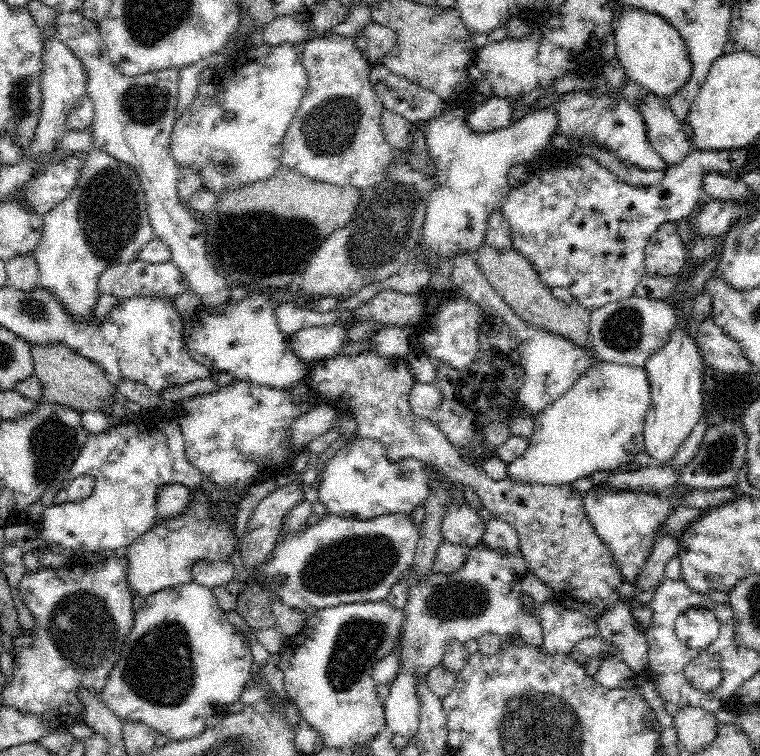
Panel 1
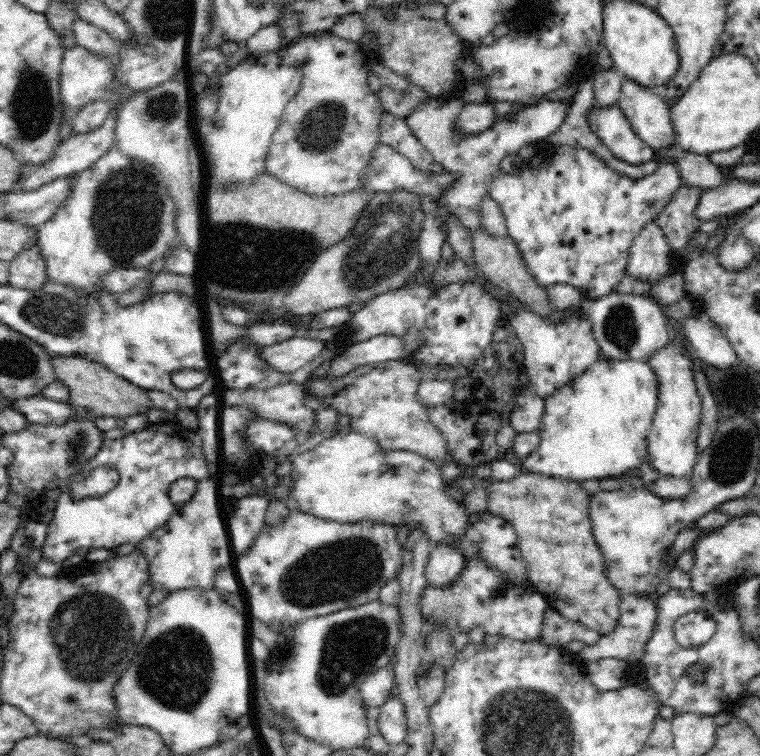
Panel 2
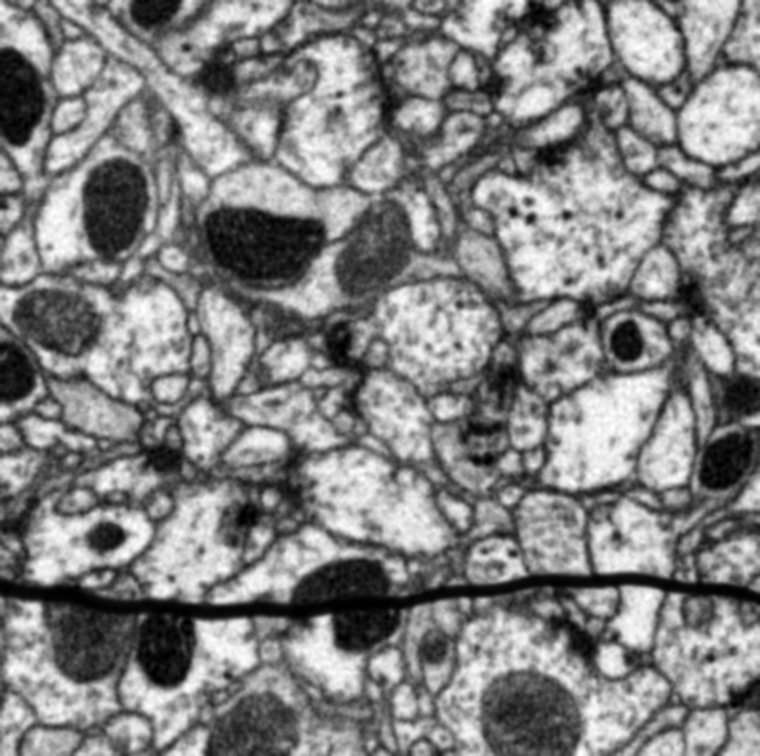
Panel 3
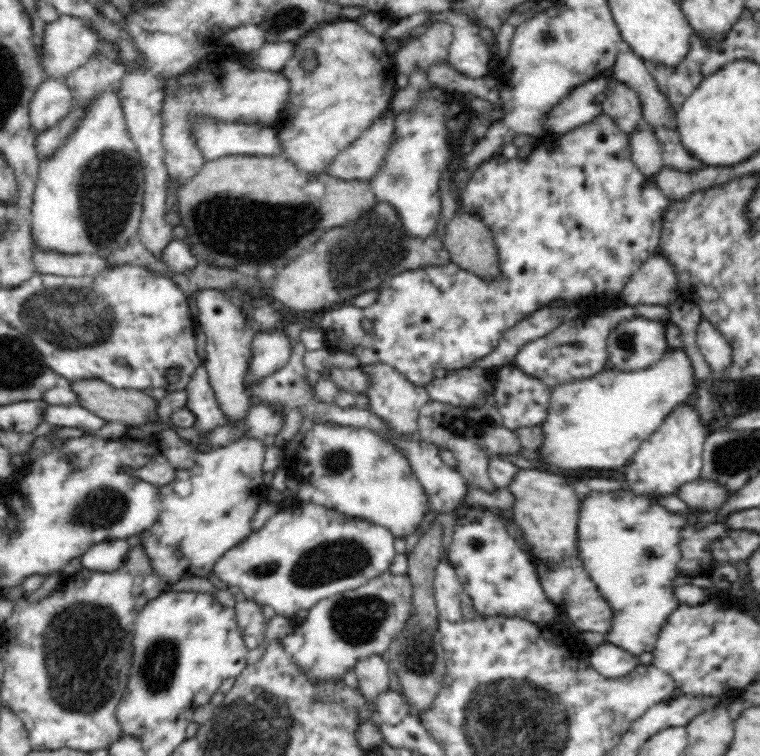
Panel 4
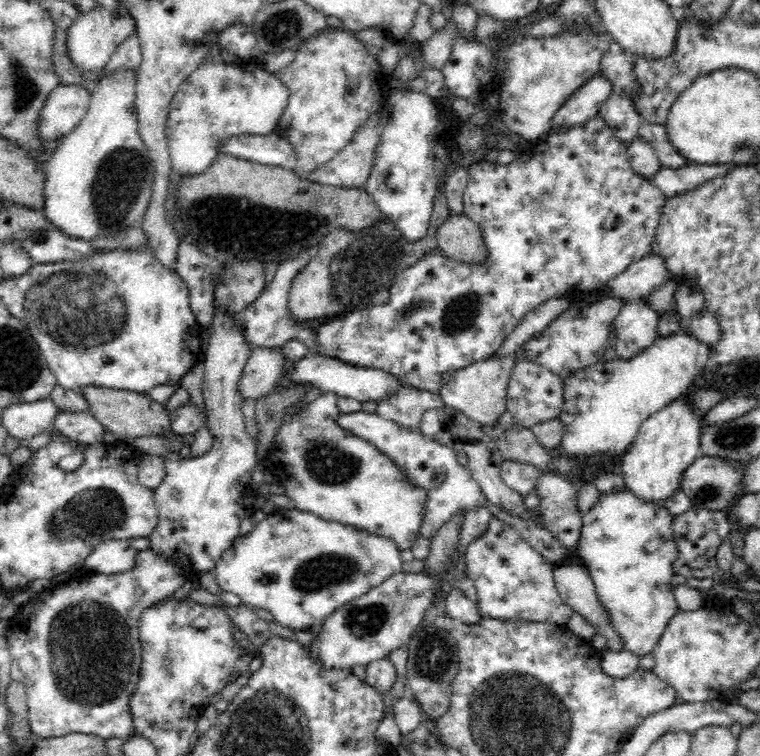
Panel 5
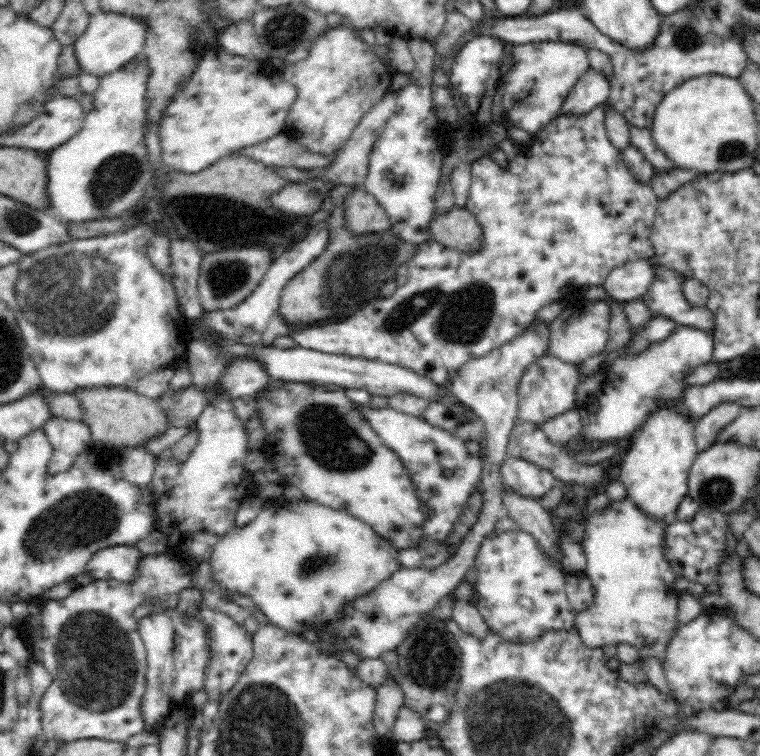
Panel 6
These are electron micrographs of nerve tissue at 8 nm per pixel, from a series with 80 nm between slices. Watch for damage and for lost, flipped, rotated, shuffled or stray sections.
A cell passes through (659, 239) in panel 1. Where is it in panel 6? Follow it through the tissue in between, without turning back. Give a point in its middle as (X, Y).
(628, 282)

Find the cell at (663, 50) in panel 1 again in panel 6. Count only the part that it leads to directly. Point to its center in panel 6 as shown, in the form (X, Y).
(617, 9)

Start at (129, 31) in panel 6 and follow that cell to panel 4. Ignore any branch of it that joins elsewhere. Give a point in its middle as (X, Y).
(67, 43)

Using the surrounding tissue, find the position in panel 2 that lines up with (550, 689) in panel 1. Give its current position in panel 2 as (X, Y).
(542, 691)

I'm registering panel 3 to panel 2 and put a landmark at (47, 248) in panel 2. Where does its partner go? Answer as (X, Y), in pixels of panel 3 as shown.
(39, 247)

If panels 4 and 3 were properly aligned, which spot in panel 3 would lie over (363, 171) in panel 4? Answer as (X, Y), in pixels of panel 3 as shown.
(362, 183)

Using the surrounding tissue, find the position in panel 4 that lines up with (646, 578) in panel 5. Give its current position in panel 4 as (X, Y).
(646, 579)

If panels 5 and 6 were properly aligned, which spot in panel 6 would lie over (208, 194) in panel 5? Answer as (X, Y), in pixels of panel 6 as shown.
(202, 195)

